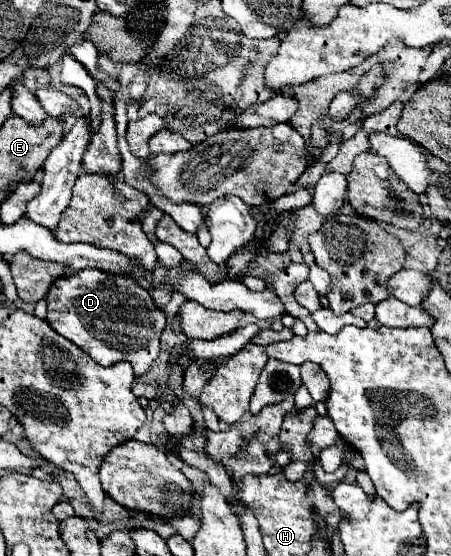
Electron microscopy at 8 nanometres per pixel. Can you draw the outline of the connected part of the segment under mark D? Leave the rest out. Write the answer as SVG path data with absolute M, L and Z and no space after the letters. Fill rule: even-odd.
M84 268L74 272L72 276L64 276L56 280L48 292L48 324L52 330L56 330L60 336L68 338L76 346L80 346L94 362L100 366L112 366L114 362L126 360L130 362L136 376L142 376L148 372L148 368L154 364L160 352L160 334L166 324L164 312L154 306L152 296L148 290L138 288L130 278L112 278L102 270L96 268Z

